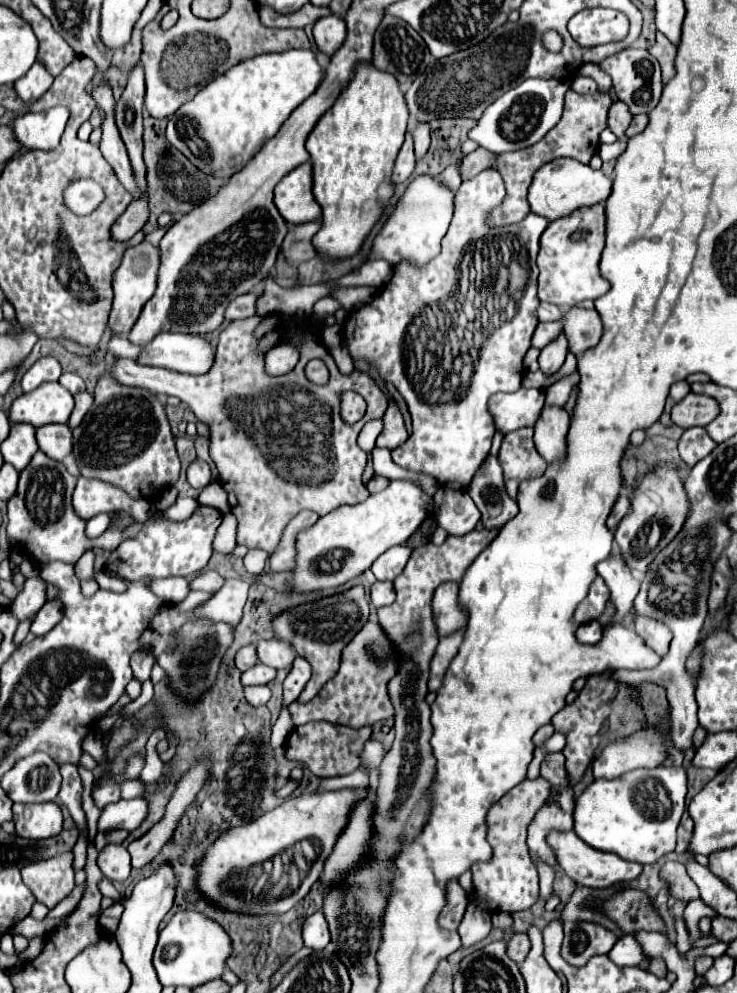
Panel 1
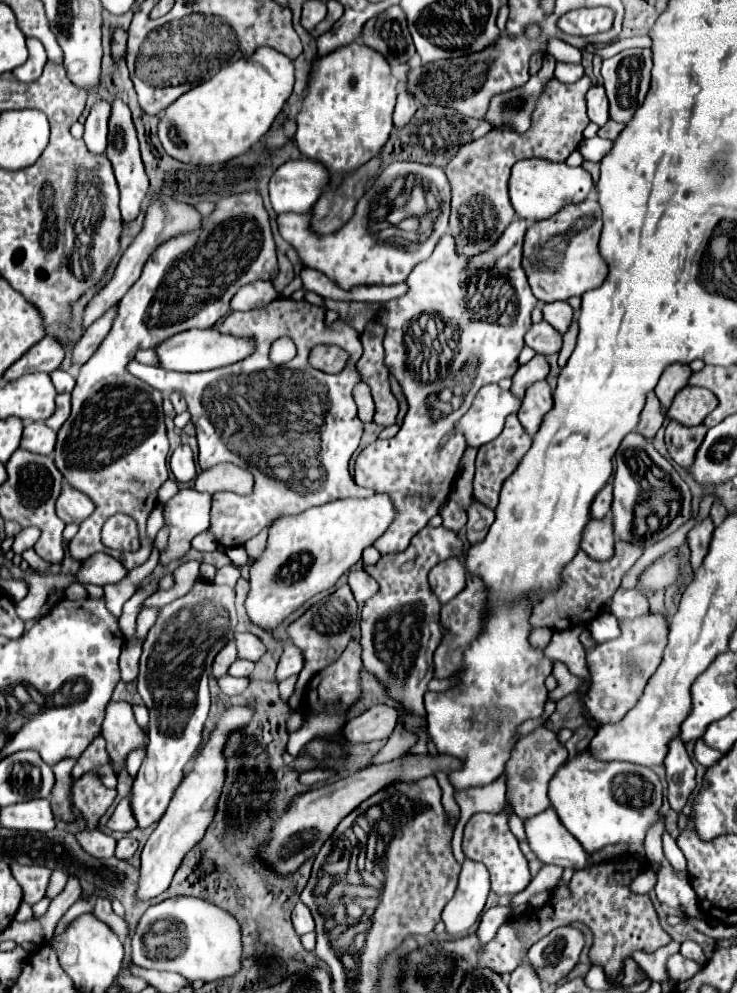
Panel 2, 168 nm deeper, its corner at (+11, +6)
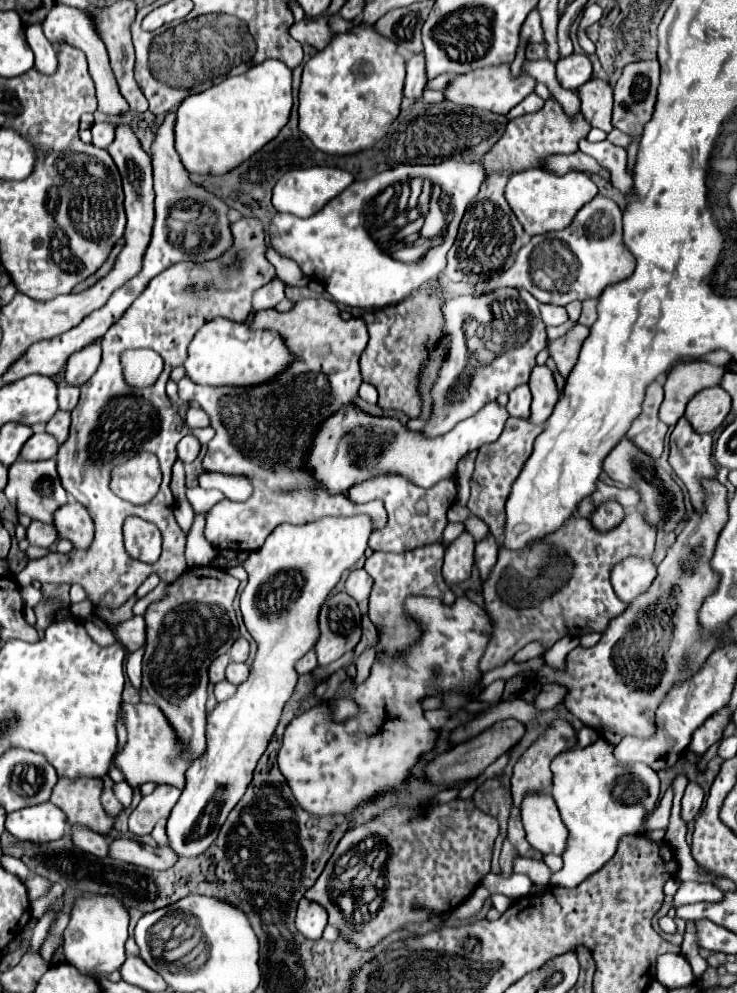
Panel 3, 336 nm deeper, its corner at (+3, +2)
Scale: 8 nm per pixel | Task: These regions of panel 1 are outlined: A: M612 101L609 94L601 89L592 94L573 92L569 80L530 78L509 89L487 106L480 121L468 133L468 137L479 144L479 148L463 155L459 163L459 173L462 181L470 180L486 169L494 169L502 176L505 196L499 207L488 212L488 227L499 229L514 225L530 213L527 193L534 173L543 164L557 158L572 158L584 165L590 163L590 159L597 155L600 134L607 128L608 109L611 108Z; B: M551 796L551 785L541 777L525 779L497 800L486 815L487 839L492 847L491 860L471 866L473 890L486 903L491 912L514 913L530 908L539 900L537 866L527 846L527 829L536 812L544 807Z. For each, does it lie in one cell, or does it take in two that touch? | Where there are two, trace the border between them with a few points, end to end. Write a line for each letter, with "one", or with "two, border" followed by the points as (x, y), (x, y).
A: two, border (570, 89), (564, 94), (559, 120), (537, 142), (502, 153), (479, 147)
B: one

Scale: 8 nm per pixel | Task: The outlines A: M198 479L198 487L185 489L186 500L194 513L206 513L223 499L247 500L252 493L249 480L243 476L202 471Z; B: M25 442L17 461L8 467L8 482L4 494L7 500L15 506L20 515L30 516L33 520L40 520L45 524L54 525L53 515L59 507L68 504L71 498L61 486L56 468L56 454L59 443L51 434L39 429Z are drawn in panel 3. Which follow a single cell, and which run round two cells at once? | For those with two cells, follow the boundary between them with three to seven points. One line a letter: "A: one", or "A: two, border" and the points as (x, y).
A: two, border (198, 487), (218, 489), (226, 498)
B: two, border (54, 458), (51, 457), (37, 461), (18, 459)

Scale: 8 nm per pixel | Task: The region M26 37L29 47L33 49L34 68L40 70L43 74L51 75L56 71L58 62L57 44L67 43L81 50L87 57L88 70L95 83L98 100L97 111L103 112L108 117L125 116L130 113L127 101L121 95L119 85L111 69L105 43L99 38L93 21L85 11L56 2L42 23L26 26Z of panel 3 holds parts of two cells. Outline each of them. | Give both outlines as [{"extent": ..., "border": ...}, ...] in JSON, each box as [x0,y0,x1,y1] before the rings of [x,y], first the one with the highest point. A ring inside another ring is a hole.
[{"extent":[42,2,130,117],"border":[[[56,2],[43,20],[42,27],[46,38],[50,42],[55,45],[60,43],[70,44],[70,46],[81,50],[87,57],[88,70],[95,83],[96,98],[98,100],[97,111],[103,112],[108,117],[125,116],[130,113],[127,101],[121,95],[119,85],[111,69],[105,43],[99,38],[93,21],[85,11]]]},{"extent":[26,23,57,75],"border":[[[42,23],[26,26],[29,47],[33,49],[34,68],[43,74],[51,75],[57,68],[57,46],[46,38]]]}]

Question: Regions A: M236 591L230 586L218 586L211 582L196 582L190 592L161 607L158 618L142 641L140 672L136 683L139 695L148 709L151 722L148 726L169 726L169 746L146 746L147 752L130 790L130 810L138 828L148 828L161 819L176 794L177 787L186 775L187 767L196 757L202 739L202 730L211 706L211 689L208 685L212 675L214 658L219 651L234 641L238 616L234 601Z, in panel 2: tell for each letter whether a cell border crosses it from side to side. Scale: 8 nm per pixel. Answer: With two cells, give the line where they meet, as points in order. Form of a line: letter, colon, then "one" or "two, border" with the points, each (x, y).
A: one

